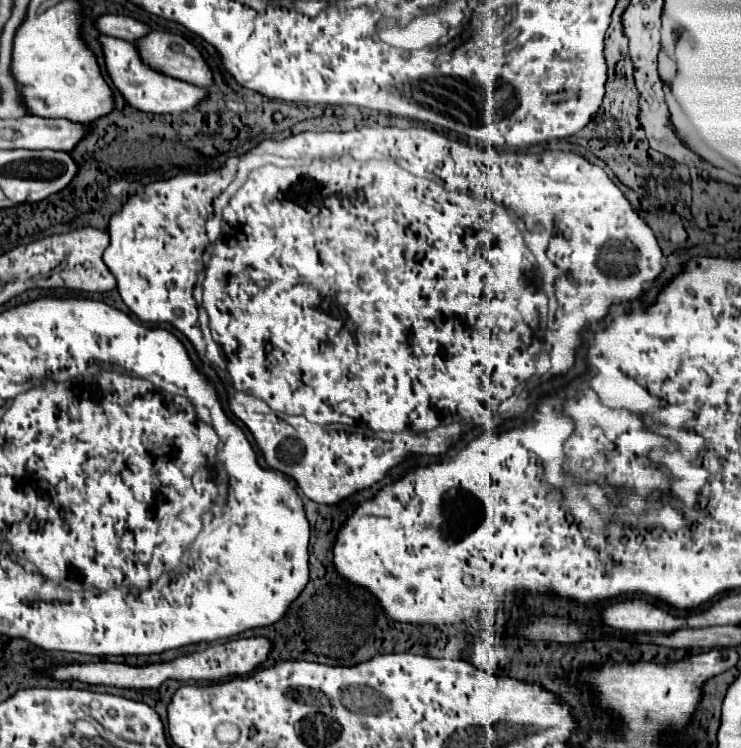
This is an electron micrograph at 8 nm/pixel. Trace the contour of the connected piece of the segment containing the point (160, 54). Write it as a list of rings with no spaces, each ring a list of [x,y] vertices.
[[[151,31],[149,35],[141,37],[135,41],[135,47],[141,55],[141,59],[153,67],[153,71],[163,73],[163,75],[171,75],[173,79],[181,79],[185,83],[193,83],[197,87],[211,87],[213,85],[213,75],[209,65],[205,63],[205,59],[201,57],[199,49],[193,47],[183,35],[173,35],[173,33],[155,33]]]

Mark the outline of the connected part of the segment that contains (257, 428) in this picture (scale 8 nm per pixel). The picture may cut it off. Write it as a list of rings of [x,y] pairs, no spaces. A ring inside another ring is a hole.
[[[357,107],[357,109],[363,109],[365,111],[365,125],[363,127],[357,127],[357,129],[349,129],[349,132],[341,132],[341,131],[311,131],[311,129],[305,129],[302,132],[297,132],[297,128],[303,128],[303,122],[301,124],[296,124],[291,127],[292,136],[283,140],[275,140],[275,139],[266,139],[259,143],[254,149],[247,152],[245,155],[240,157],[229,157],[221,167],[217,170],[208,169],[206,171],[196,171],[192,172],[189,171],[187,173],[181,173],[181,175],[177,175],[177,177],[171,177],[171,179],[165,179],[165,181],[153,181],[153,183],[149,183],[149,185],[145,185],[145,189],[143,189],[143,193],[137,193],[137,195],[133,195],[127,203],[125,203],[125,207],[121,207],[121,211],[117,213],[117,215],[113,215],[113,219],[109,221],[109,235],[111,235],[111,243],[109,243],[109,247],[105,249],[105,253],[103,253],[103,261],[105,261],[105,265],[109,267],[109,271],[113,273],[113,277],[117,279],[117,291],[119,291],[119,295],[121,295],[121,299],[123,299],[123,303],[129,307],[129,311],[133,313],[133,315],[137,315],[137,319],[139,321],[143,321],[143,323],[171,323],[175,329],[179,329],[189,341],[191,341],[192,345],[194,346],[198,356],[200,359],[203,359],[205,355],[205,341],[203,339],[203,335],[211,335],[211,339],[215,339],[215,343],[221,347],[221,353],[223,353],[223,357],[225,357],[225,369],[223,369],[223,377],[221,377],[222,381],[227,382],[229,384],[229,380],[227,377],[231,377],[231,385],[232,387],[226,387],[228,393],[228,403],[229,409],[231,409],[231,413],[239,419],[239,421],[243,421],[245,425],[247,425],[247,429],[253,433],[253,437],[255,437],[255,441],[257,441],[257,447],[261,449],[261,453],[263,453],[263,459],[265,459],[265,463],[269,465],[269,469],[271,471],[279,471],[279,473],[283,473],[283,475],[289,475],[289,477],[293,477],[295,479],[295,483],[299,485],[299,489],[305,493],[305,497],[307,499],[311,499],[311,501],[315,501],[315,503],[321,503],[321,505],[337,505],[339,501],[343,501],[343,499],[347,499],[347,497],[351,497],[351,495],[355,495],[357,491],[363,491],[363,489],[367,489],[367,487],[371,487],[371,485],[375,485],[375,483],[379,483],[379,481],[383,481],[387,475],[389,475],[389,471],[393,469],[393,467],[397,467],[399,463],[403,463],[409,455],[429,455],[429,457],[439,457],[439,455],[443,455],[443,453],[447,453],[451,447],[453,447],[453,443],[455,441],[459,441],[459,437],[461,437],[461,433],[463,433],[463,429],[437,429],[437,431],[431,431],[431,429],[435,429],[435,427],[439,427],[441,423],[445,423],[445,421],[453,421],[453,419],[457,419],[457,421],[467,421],[467,423],[471,423],[471,417],[477,417],[477,415],[485,415],[485,411],[489,411],[491,415],[495,415],[497,413],[497,409],[499,409],[499,405],[505,401],[505,399],[511,399],[513,395],[515,395],[515,387],[519,387],[521,383],[525,383],[525,381],[529,381],[533,375],[535,375],[535,357],[539,355],[539,351],[541,351],[541,333],[543,333],[543,329],[545,329],[545,321],[547,321],[547,311],[548,318],[550,318],[549,325],[547,325],[547,333],[545,333],[545,355],[549,357],[549,373],[545,373],[545,371],[541,371],[539,375],[549,375],[549,379],[551,377],[561,377],[561,375],[565,375],[573,365],[575,365],[575,353],[577,353],[577,349],[581,347],[581,331],[587,331],[593,323],[599,323],[599,321],[603,321],[607,315],[609,315],[609,309],[611,309],[611,305],[619,305],[619,303],[627,303],[627,301],[631,301],[631,299],[637,299],[641,293],[643,293],[643,289],[645,289],[645,285],[647,283],[651,283],[651,281],[655,281],[657,277],[659,277],[659,273],[663,271],[663,253],[661,253],[661,247],[659,247],[659,243],[657,243],[657,237],[655,237],[655,233],[651,231],[651,227],[633,211],[633,207],[631,207],[631,203],[625,199],[625,195],[621,193],[621,189],[609,179],[609,175],[601,169],[601,167],[597,167],[597,165],[591,165],[587,159],[583,159],[581,155],[575,155],[575,153],[571,153],[571,151],[541,151],[541,153],[531,153],[531,151],[509,151],[509,153],[505,153],[505,151],[500,151],[493,147],[492,145],[485,145],[483,147],[471,147],[467,143],[460,141],[460,140],[453,140],[448,139],[445,134],[440,134],[437,131],[433,131],[433,129],[425,128],[424,126],[415,126],[407,129],[397,129],[397,127],[377,127],[373,126],[373,112],[369,109]],[[367,129],[379,129],[384,130],[384,132],[392,132],[393,135],[389,135],[389,133],[355,133],[355,131],[367,131]],[[236,177],[242,177],[243,179],[247,178],[247,181],[244,181],[243,185],[241,185],[241,189],[235,193],[235,195],[229,193],[229,185],[233,182],[235,183]],[[209,242],[213,244],[213,249],[210,252],[203,251],[207,249],[207,245]],[[535,248],[546,248],[547,255],[549,255],[549,259],[563,271],[563,275],[557,279],[560,274],[560,270],[548,259],[545,252],[535,253]],[[545,256],[546,256],[546,275],[541,276],[539,273],[539,263],[537,260],[540,261],[540,266],[545,269]],[[261,403],[267,403],[275,413],[287,413],[286,419],[288,419],[288,424],[285,421],[281,421],[277,415],[273,415],[273,411],[269,411],[269,407],[261,407]],[[333,423],[339,423],[339,425],[345,425],[345,427],[349,427],[349,429],[353,429],[353,431],[361,431],[361,432],[354,432],[354,433],[346,433],[345,431],[337,431],[337,430],[327,430],[326,428],[319,426],[319,425],[333,425]],[[363,431],[375,431],[375,433],[381,433],[381,431],[385,431],[385,433],[401,433],[401,431],[405,431],[405,433],[401,433],[401,435],[391,435],[391,439],[385,439],[385,441],[379,441],[379,439],[375,439],[373,436],[367,436],[363,434]]]

